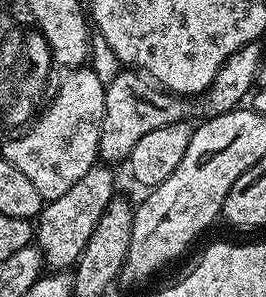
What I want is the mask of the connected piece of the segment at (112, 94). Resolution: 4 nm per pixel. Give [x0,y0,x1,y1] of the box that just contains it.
[99,69,193,164]

